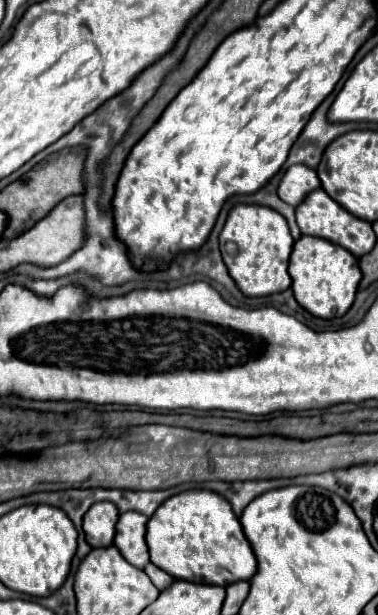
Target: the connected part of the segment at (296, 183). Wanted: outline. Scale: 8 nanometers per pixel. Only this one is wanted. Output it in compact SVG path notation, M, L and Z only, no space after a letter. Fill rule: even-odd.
M291 165L281 183L279 183L279 197L289 205L299 205L313 189L319 189L319 177L311 167L305 165Z

